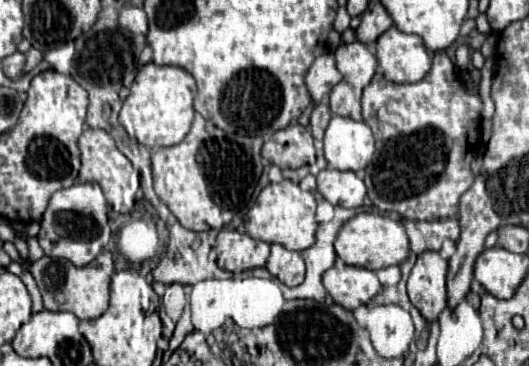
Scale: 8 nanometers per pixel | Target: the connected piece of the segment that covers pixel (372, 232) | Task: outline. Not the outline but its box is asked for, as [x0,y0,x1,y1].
[335,212,409,272]

